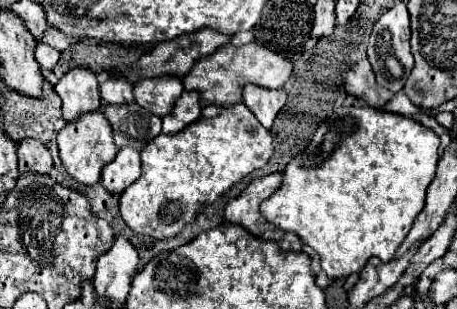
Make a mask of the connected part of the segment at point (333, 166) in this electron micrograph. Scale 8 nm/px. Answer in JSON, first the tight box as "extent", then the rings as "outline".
{"extent":[260,107,440,279],"outline":[[[338,107],[334,111],[334,115],[322,123],[318,127],[318,131],[314,133],[312,141],[308,143],[308,147],[296,155],[284,169],[284,181],[282,181],[282,187],[270,197],[266,199],[262,205],[260,205],[260,211],[262,215],[274,223],[276,227],[280,227],[282,231],[292,231],[296,235],[302,237],[302,241],[306,245],[310,245],[318,255],[320,255],[320,261],[322,261],[322,271],[330,277],[330,279],[346,279],[348,275],[352,273],[360,273],[362,267],[366,265],[366,261],[370,257],[380,257],[382,261],[390,261],[394,257],[394,253],[398,251],[398,247],[402,245],[402,241],[406,239],[410,227],[412,227],[412,221],[416,219],[416,215],[422,211],[424,207],[424,195],[426,195],[426,187],[430,185],[430,181],[434,179],[434,173],[436,173],[436,163],[438,163],[438,147],[440,147],[440,137],[420,125],[418,121],[410,119],[410,117],[404,117],[404,115],[398,115],[398,113],[390,113],[390,111],[382,111],[382,109],[372,109],[372,107]]]}

